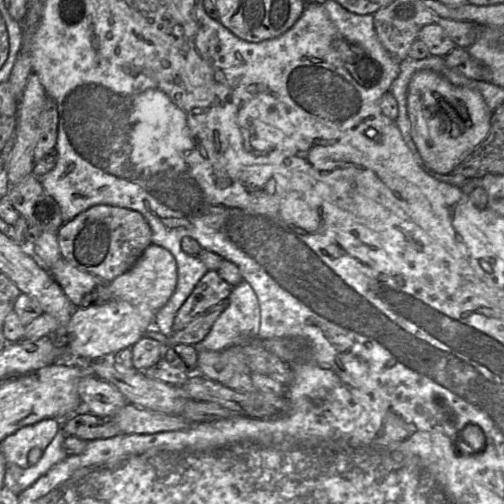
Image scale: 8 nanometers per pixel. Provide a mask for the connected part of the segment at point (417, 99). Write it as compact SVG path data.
M429 69L419 70L412 76L408 85L407 111L411 136L421 158L438 174L452 173L484 141L493 113L478 91L454 85Z

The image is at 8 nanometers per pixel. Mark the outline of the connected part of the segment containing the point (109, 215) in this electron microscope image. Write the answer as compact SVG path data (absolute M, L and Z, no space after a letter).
M96 205L81 212L62 225L57 237L64 260L106 282L126 273L152 244L150 226L139 212L110 205Z

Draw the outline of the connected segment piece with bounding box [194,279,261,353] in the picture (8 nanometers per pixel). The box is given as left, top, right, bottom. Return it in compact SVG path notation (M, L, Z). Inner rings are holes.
M243 279L232 288L228 306L213 324L208 335L194 347L198 353L203 350L222 351L233 346L243 346L259 335L261 312L258 298L251 285Z

